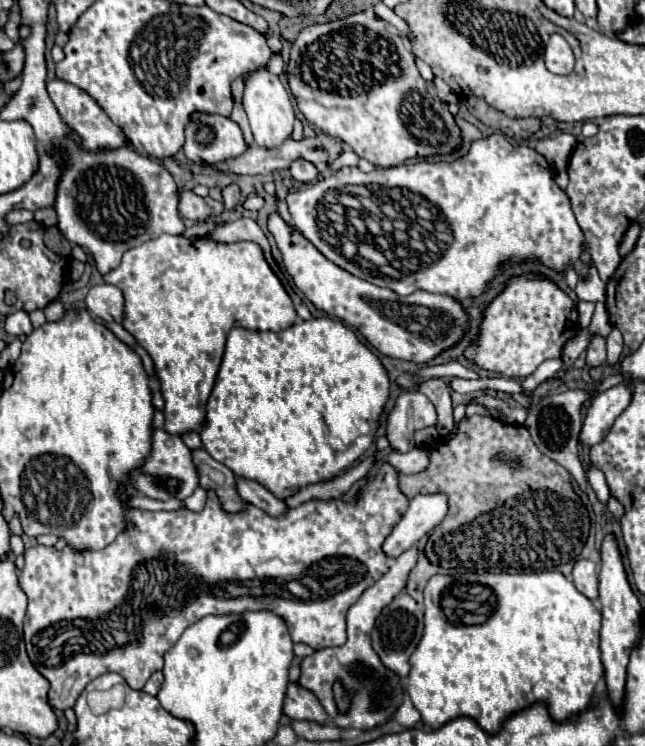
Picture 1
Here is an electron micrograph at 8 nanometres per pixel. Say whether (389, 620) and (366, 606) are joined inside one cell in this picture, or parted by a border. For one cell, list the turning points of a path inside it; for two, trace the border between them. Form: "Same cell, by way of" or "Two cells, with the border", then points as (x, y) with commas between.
Two cells, with the border (403, 682), (400, 677), (395, 676), (394, 672), (384, 667), (380, 658), (372, 649), (370, 633), (380, 613), (402, 591), (406, 590)

